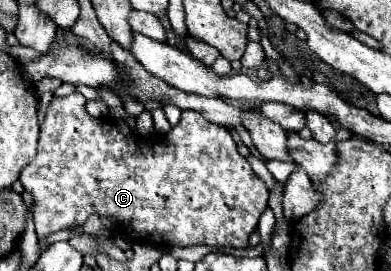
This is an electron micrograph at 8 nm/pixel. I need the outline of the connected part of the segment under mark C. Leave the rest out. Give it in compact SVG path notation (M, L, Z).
M81 92L51 102L41 124L37 156L23 168L19 178L35 202L33 222L39 242L45 242L53 232L83 226L91 214L97 214L113 218L125 238L153 246L247 246L259 216L267 208L269 190L251 164L237 152L237 144L225 126L207 122L201 112L185 110L181 122L167 134L125 136L119 122L89 116L85 104L87 100Z

